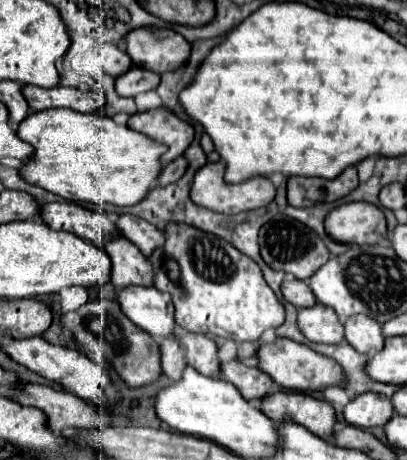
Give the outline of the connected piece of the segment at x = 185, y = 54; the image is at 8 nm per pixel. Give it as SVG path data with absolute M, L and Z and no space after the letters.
M144 27L126 37L126 53L134 65L158 75L184 67L190 59L190 49L192 45L172 29Z

